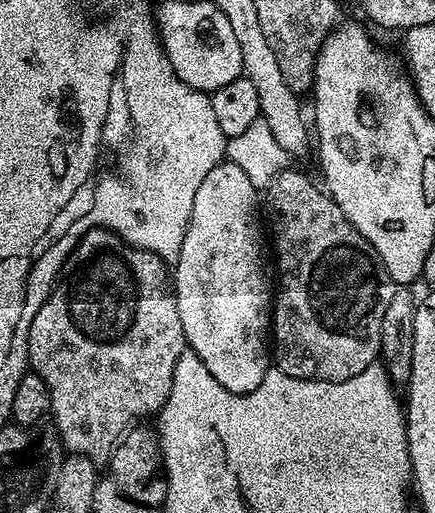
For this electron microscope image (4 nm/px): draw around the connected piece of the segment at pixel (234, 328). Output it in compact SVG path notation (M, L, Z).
M231 162L216 164L195 194L183 250L179 250L179 258L175 261L177 269L171 272L186 345L201 359L203 366L211 370L215 382L237 396L255 391L271 368L271 309L275 288L271 283L270 265L269 268L265 265L267 240L261 237L263 220L257 217L257 204L259 208L259 189L239 166Z

